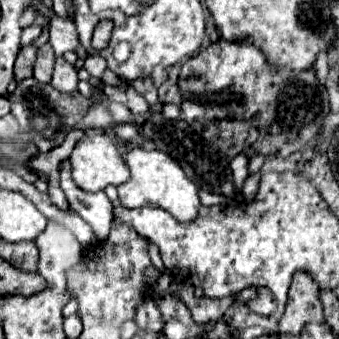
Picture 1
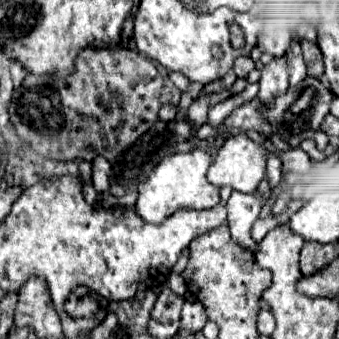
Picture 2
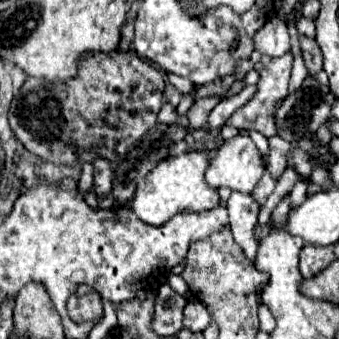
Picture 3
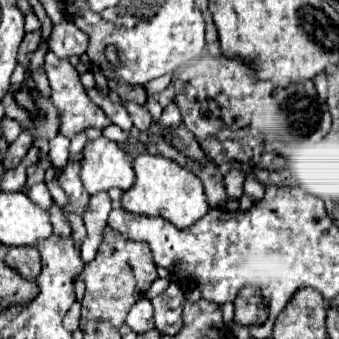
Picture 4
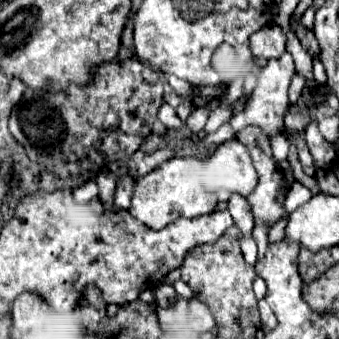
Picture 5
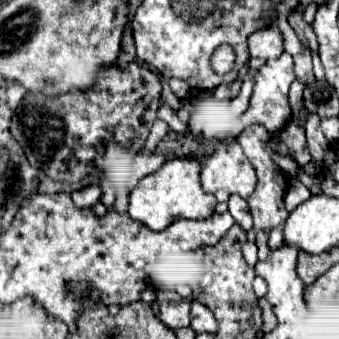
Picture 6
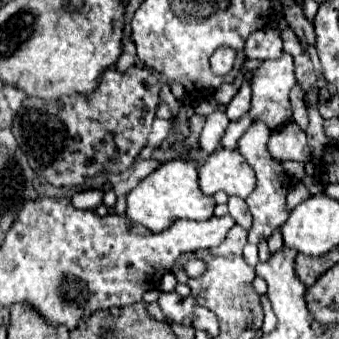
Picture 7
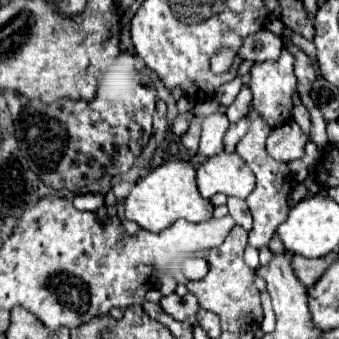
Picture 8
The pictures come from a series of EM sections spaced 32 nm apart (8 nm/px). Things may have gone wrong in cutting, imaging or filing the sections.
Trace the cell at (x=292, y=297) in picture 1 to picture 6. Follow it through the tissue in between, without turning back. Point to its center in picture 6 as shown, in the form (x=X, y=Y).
(x=42, y=335)

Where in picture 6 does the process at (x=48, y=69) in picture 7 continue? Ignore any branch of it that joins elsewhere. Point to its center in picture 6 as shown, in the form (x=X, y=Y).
(x=50, y=42)

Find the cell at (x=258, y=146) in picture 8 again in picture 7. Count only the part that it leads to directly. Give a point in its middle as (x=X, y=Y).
(x=269, y=206)

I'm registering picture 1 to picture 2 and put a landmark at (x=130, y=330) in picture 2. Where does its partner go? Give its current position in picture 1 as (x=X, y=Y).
(x=208, y=330)

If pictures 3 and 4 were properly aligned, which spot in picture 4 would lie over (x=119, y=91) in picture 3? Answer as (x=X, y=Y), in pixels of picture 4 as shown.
(x=219, y=91)

